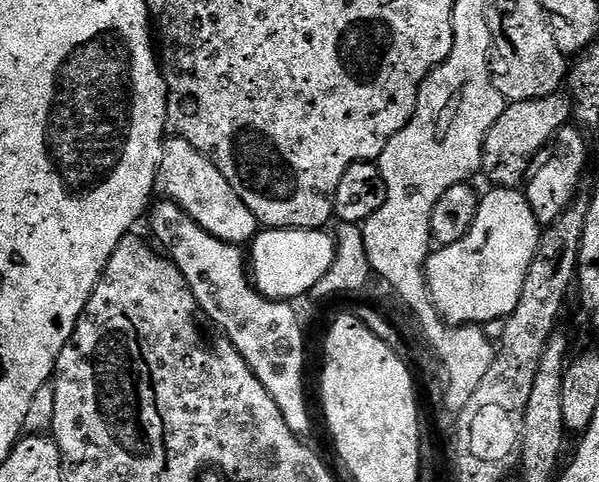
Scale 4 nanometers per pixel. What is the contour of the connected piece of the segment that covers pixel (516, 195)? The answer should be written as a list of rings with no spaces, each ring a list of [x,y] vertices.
[[[492,188],[489,191],[488,195],[480,198],[480,207],[470,232],[462,236],[458,244],[433,249],[428,255],[426,273],[428,290],[432,293],[432,305],[435,313],[449,324],[499,323],[507,319],[514,308],[518,308],[518,300],[522,296],[522,280],[526,280],[530,260],[534,260],[540,243],[542,227],[530,208],[527,193],[519,189],[503,188]]]

